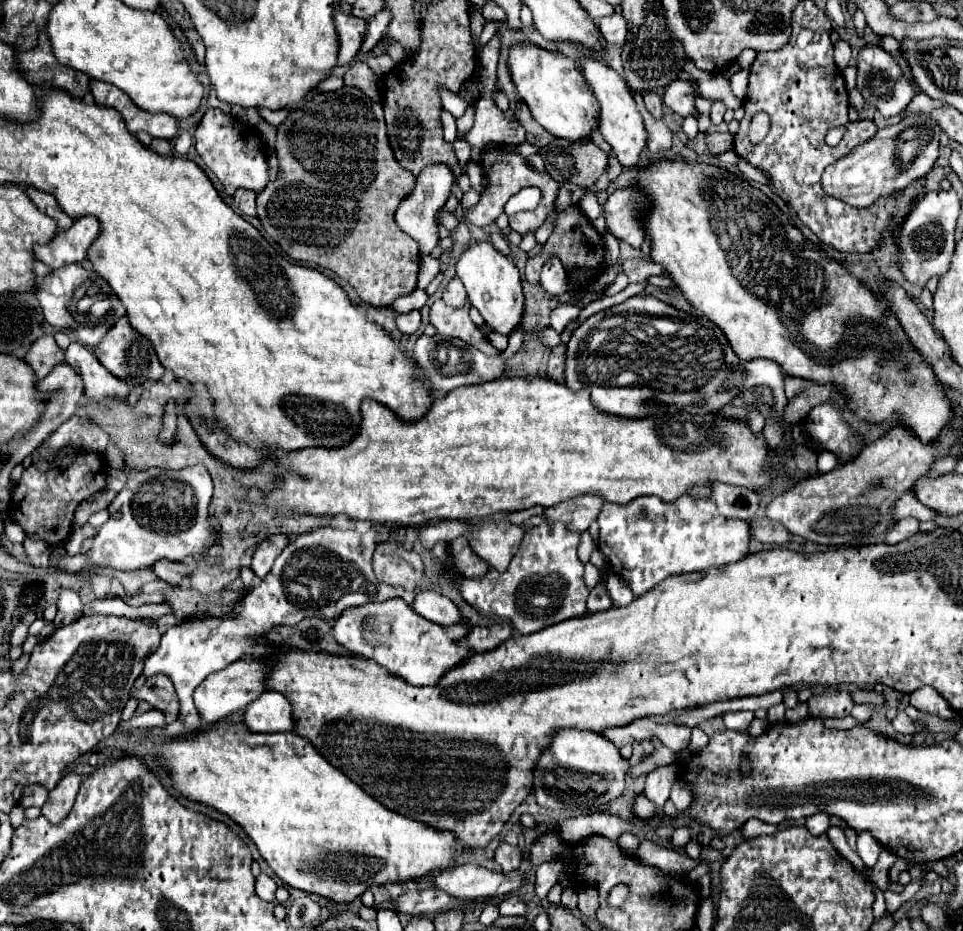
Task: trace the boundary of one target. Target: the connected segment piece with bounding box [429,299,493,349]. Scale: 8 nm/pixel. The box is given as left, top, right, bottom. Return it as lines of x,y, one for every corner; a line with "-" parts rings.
441,299
431,305
429,311
429,323
435,325
437,333
449,333
451,337
463,339
467,345
477,347
477,349
493,349
491,343
485,339
485,335
473,325
469,319
469,303
463,307
449,307

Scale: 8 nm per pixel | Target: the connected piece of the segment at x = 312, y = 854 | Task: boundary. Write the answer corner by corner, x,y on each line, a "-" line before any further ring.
215,723
215,725
207,725
201,731
185,737
183,741
173,741
173,745
161,745
155,749
155,757
159,761
159,765
163,765
173,781
175,791
179,791
185,799
191,801
199,801
203,805
209,805
213,809
217,809
219,813
227,815
229,819
233,819
257,845
261,857
267,861
267,865
273,869
273,873
287,883
293,889
299,891
307,891
313,895
321,895
327,897
331,901
337,903
351,903
355,901
365,889
373,887
373,885
387,885
387,883
405,883
409,879
417,879
423,877
427,873
433,871
443,871
449,865
455,865
455,861
463,855
463,849
459,847
459,843
455,843
455,839
451,839
451,835
443,835
443,831
435,831
433,827
423,827
423,823
415,823
411,819
403,819
403,815
395,815
393,811
385,809
381,803
375,803
375,799
371,799
371,795
367,795
359,785
351,783
351,779
347,779
339,769
335,769
315,747
311,741
307,741
305,737
297,735
295,731
291,733
253,733
249,731
245,725
241,723

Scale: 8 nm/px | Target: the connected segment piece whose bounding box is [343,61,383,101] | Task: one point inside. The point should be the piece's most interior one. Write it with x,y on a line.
359,76

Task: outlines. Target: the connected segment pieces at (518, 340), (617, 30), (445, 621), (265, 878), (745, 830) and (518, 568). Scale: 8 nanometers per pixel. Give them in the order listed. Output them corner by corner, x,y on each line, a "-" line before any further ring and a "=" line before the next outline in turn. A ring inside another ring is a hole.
517,329
515,333
509,335
509,347
503,351
503,357
505,359
511,359
519,351
521,343
523,343
523,329
=
613,13
609,17
603,17
599,21
599,29
605,37
605,41
609,45
623,45
625,43
625,35
627,35
627,21
621,13
=
419,591
411,603
413,611
417,611
421,617
439,623
439,625
453,625
461,621
459,609
443,595
435,591
=
261,873
255,879
256,894
263,899
263,901
275,901
275,881
270,876
=
751,819
747,821
743,827
741,827
741,835
745,839
749,837
759,837
759,835
773,835
777,831
777,825
767,825
767,823
761,823
757,819
=
539,525
525,535
519,551
503,573
489,569
483,577
455,577
451,579
451,585
459,589
461,597
477,609
479,615
511,619
519,633
535,633
553,623
581,617
587,611
585,601
589,591
583,583
583,563
577,557
577,543
579,535
567,531
563,525
555,525
555,529
553,525
549,529
-
531,589
545,593
551,599
551,607
557,609
551,609
553,613
531,615
535,613
531,609

